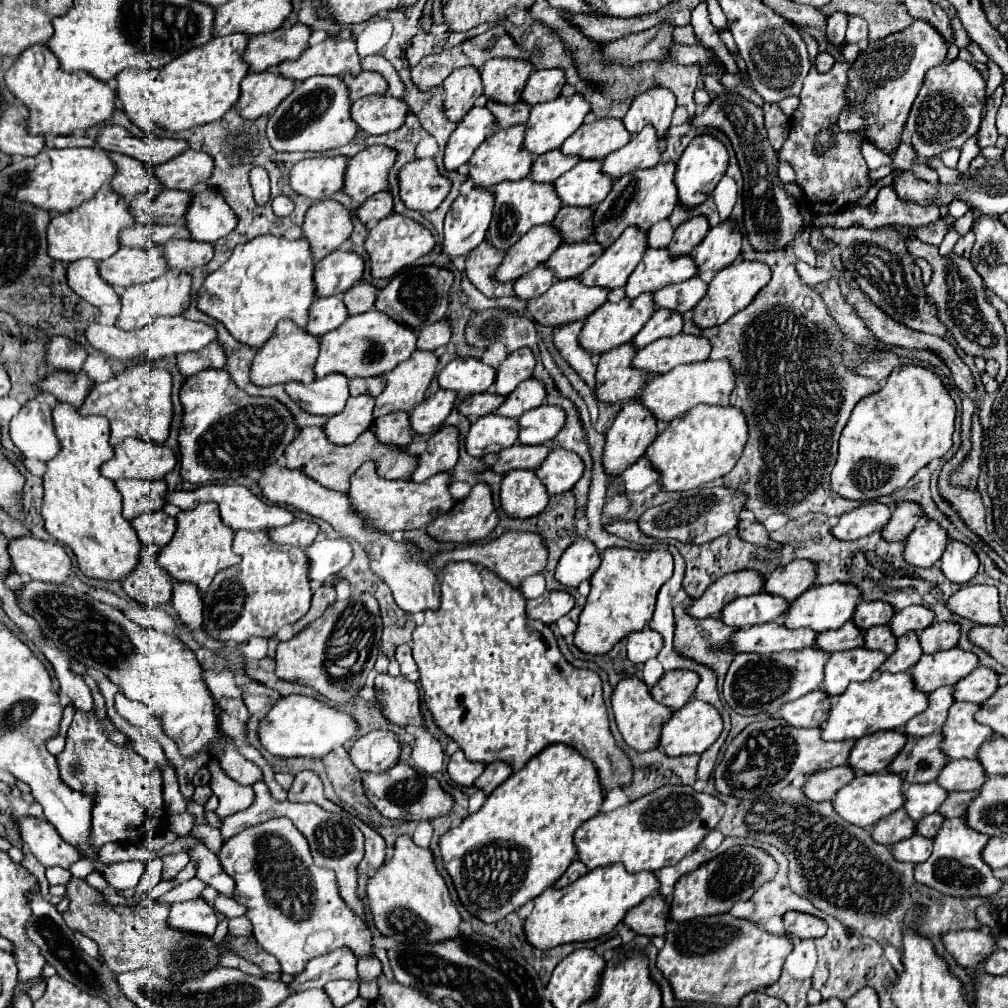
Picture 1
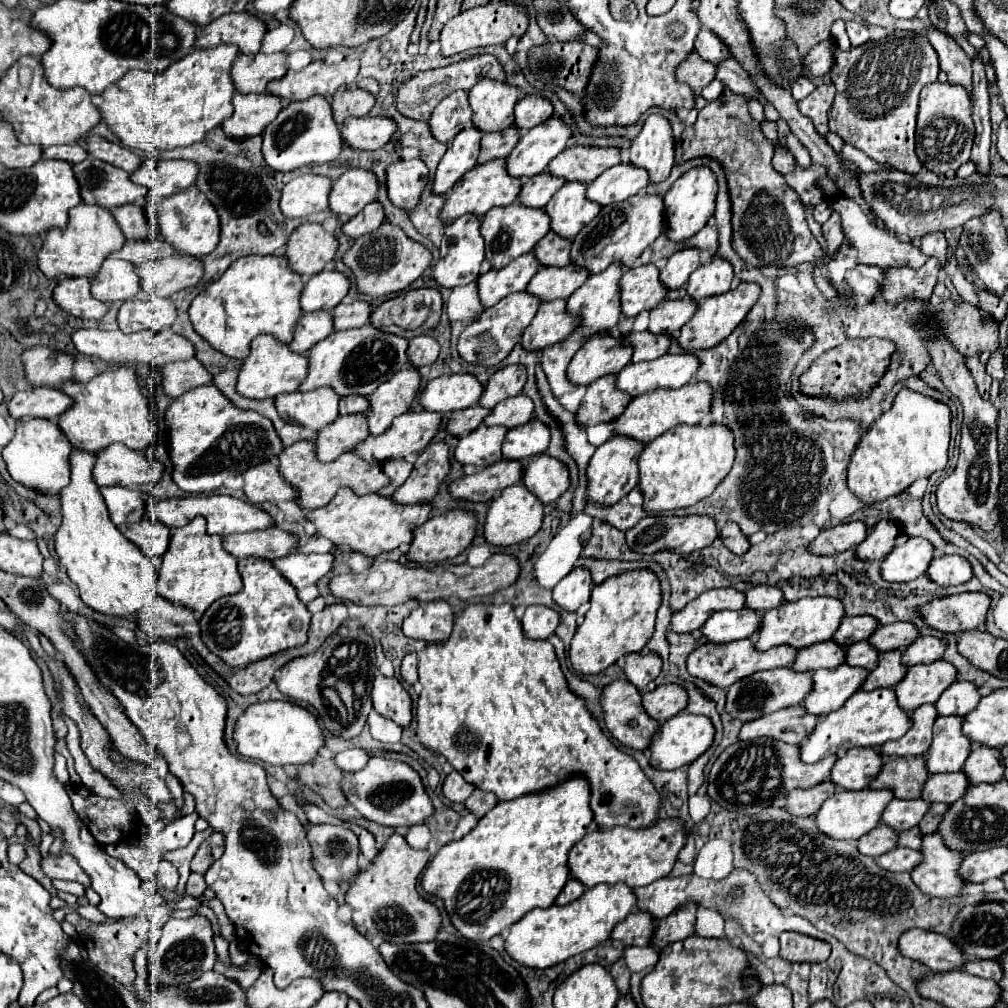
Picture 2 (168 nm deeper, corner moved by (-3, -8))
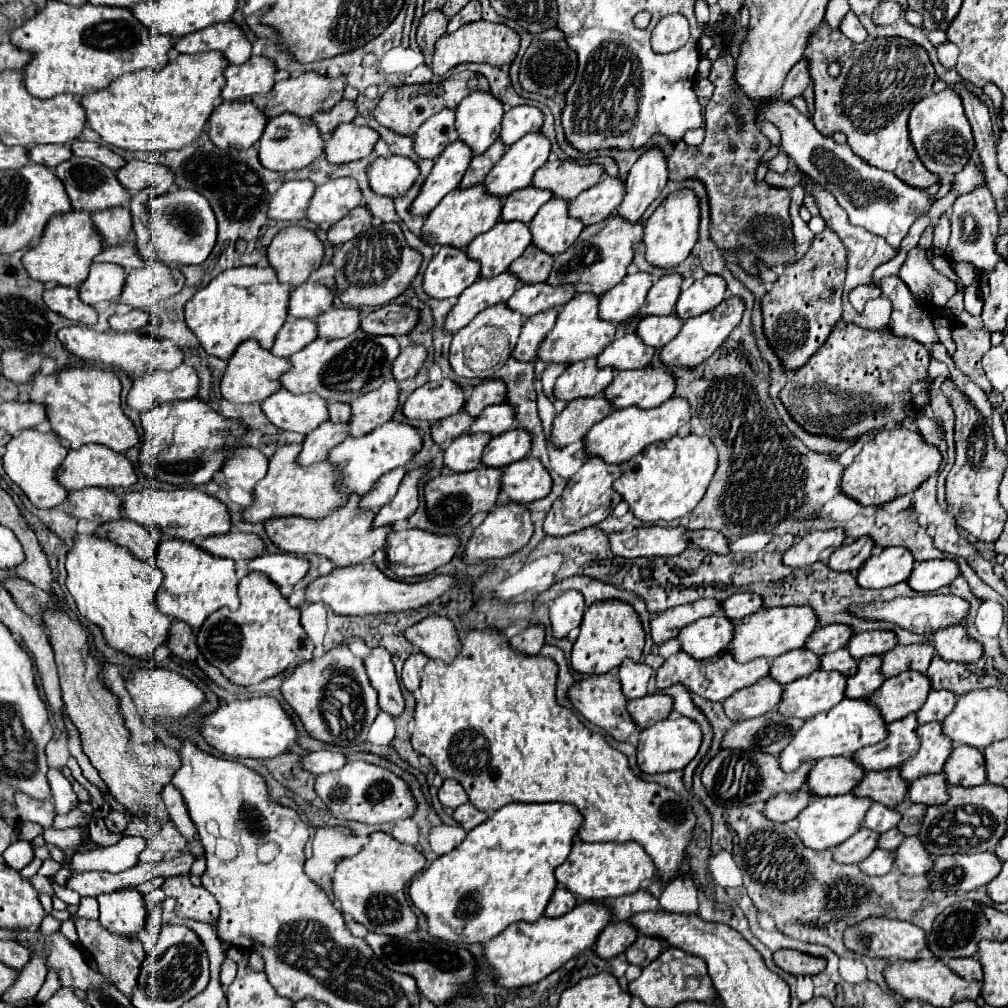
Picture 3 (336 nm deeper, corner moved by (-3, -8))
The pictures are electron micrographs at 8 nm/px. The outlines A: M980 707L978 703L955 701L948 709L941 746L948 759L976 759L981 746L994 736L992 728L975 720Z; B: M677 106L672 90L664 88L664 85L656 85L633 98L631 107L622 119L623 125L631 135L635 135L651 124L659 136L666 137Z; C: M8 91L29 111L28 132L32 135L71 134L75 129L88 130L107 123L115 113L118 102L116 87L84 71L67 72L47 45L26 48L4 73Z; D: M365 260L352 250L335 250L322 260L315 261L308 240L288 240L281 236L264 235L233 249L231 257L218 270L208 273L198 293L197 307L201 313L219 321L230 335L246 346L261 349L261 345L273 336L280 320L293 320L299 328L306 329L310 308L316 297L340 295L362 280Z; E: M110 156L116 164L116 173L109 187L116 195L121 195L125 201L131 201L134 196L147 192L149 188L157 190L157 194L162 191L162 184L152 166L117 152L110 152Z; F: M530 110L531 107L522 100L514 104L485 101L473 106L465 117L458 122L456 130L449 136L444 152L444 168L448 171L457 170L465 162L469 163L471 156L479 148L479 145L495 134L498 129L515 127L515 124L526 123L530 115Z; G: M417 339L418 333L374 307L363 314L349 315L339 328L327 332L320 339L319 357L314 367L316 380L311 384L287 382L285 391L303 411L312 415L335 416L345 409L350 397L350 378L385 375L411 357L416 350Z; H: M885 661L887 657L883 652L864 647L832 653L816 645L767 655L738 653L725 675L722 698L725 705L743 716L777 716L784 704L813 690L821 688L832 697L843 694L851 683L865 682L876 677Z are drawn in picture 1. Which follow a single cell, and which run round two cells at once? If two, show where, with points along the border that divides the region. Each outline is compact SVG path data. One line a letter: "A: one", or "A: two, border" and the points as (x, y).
A: one
B: one
C: one
D: two, border (316, 261), (312, 276), (317, 296)
E: one
F: two, border (482, 104), (491, 113), (498, 128)
G: two, border (316, 379), (335, 371), (343, 374), (348, 379)
H: two, border (831, 653), (823, 669), (821, 687)

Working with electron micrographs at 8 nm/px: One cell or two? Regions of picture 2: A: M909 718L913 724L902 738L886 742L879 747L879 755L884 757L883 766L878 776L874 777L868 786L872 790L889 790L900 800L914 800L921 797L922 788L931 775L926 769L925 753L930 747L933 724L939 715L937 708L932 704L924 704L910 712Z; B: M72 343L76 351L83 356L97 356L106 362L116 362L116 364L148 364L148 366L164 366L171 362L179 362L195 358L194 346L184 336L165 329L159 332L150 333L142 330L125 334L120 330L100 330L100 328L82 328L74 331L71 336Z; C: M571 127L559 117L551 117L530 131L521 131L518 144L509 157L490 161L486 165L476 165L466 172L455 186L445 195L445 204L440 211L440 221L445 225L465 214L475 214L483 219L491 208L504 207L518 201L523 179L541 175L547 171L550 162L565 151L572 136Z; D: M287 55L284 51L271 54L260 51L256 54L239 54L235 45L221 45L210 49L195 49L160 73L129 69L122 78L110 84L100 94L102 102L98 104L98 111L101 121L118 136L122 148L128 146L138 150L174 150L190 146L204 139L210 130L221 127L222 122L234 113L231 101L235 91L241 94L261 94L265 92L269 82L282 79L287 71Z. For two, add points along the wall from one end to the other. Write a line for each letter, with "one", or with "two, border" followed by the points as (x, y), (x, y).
A: two, border (924, 755), (892, 756), (884, 759)
B: one
C: two, border (505, 159), (505, 171), (509, 175), (521, 180)
D: two, border (238, 53), (233, 60), (230, 70), (230, 77), (235, 90)

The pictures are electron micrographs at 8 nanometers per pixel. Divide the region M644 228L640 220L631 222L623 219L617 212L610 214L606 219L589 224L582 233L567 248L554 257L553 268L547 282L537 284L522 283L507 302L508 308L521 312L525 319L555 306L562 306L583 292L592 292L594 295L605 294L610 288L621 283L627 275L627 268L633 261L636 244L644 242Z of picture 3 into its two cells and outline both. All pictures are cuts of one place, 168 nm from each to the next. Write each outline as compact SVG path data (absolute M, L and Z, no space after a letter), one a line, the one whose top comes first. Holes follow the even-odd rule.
M617 212L610 214L606 219L589 224L583 228L582 233L567 248L554 257L553 268L547 282L557 286L559 284L571 283L576 287L578 294L592 292L594 295L605 294L610 288L621 283L627 275L627 268L633 261L636 244L644 242L644 228L640 220L631 222L623 219Z
M548 282L522 283L507 302L508 308L521 312L525 319L555 306L562 306L576 296L574 284L554 286Z

